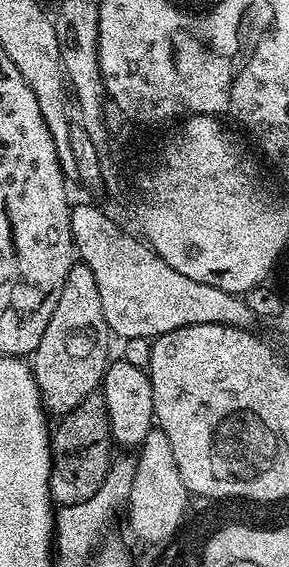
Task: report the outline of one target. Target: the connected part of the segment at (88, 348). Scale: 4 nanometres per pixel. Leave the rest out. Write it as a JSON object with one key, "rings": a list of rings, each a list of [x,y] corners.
{"rings":[[[75,261],[72,269],[68,269],[68,277],[64,277],[60,301],[56,301],[52,317],[48,317],[48,329],[44,329],[44,337],[40,337],[40,345],[36,345],[32,356],[34,380],[42,394],[42,406],[51,416],[68,414],[84,401],[84,397],[99,390],[111,358],[110,339],[112,333],[104,321],[96,277],[92,277],[88,265]]]}

